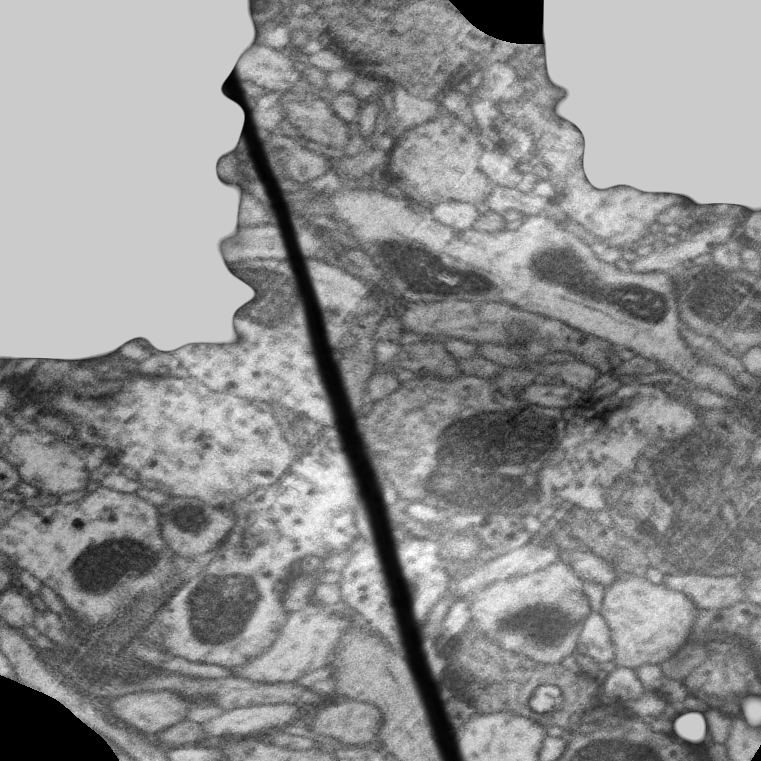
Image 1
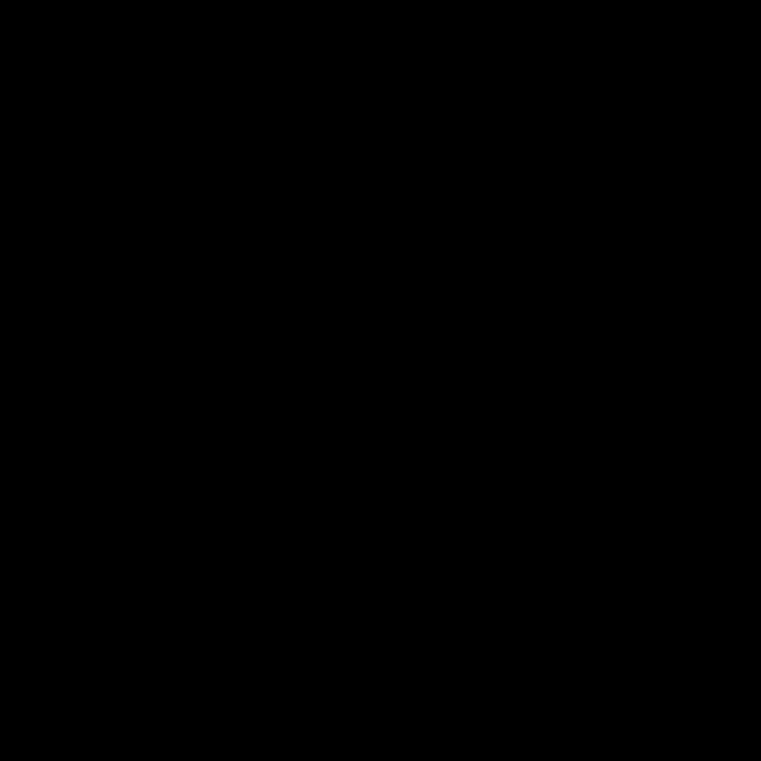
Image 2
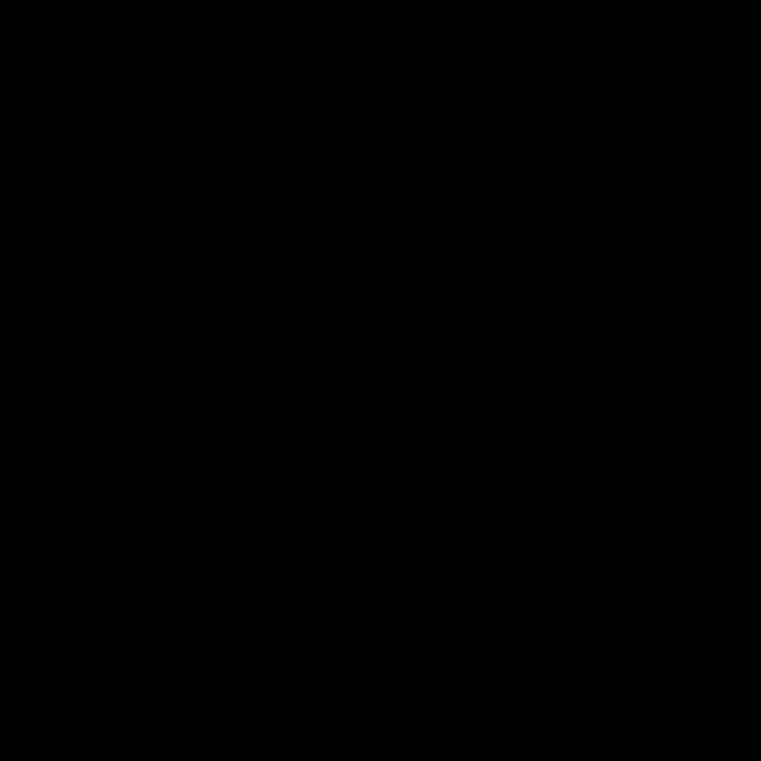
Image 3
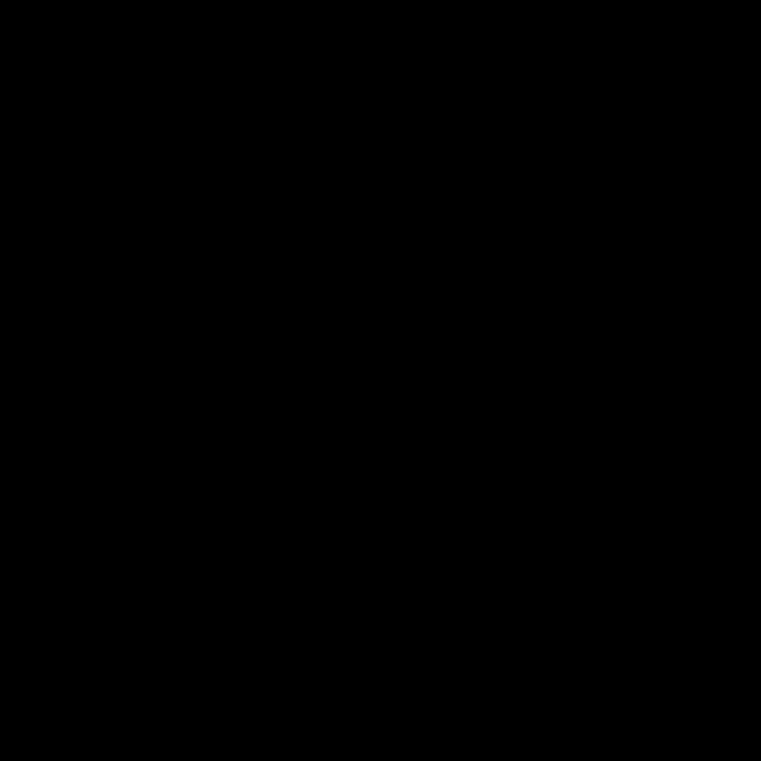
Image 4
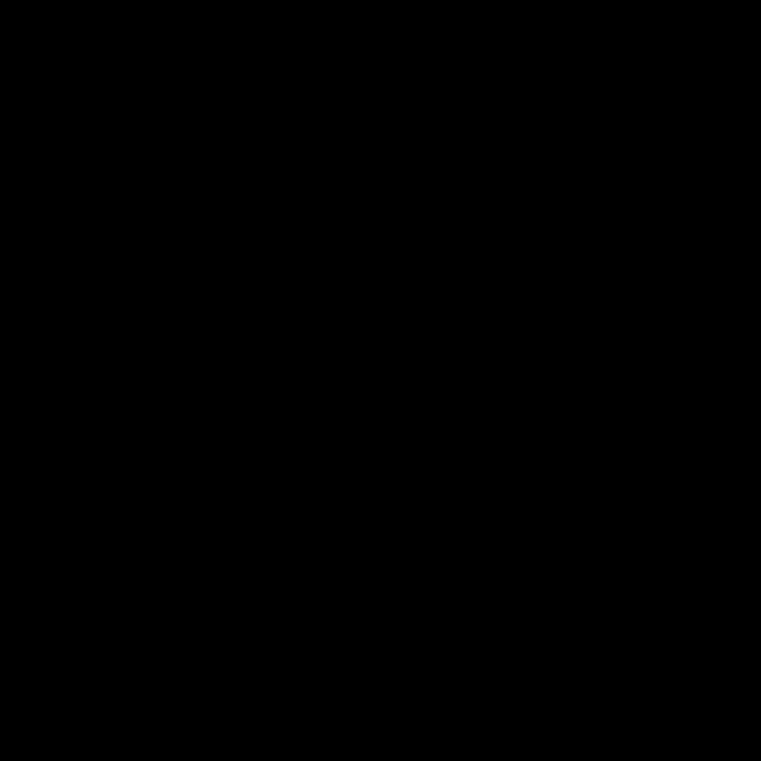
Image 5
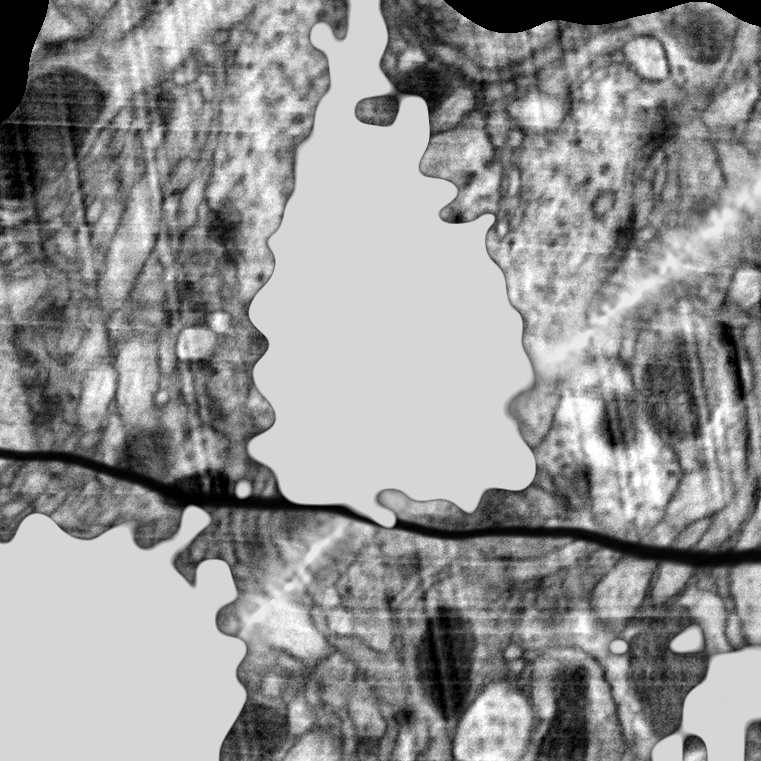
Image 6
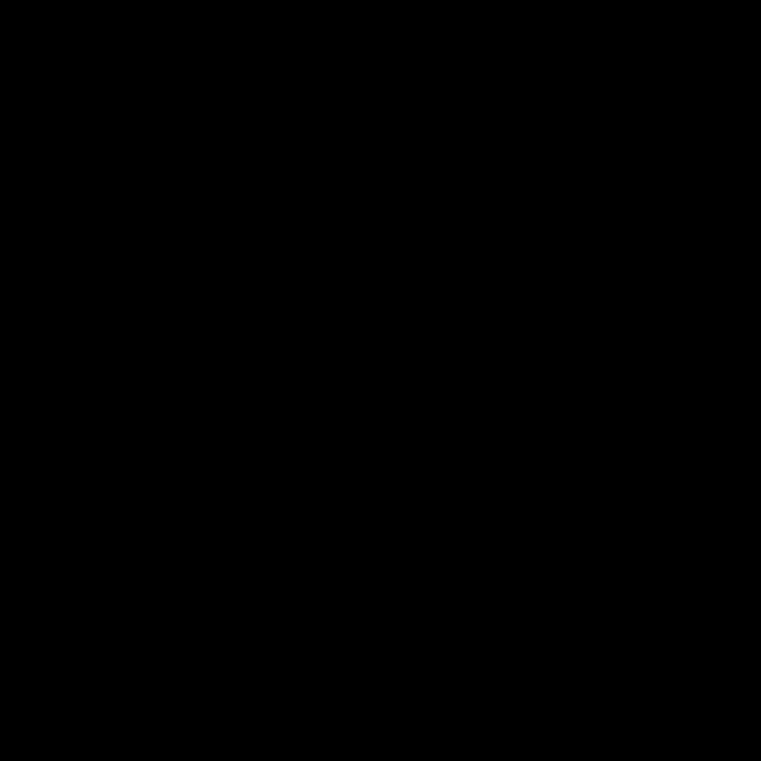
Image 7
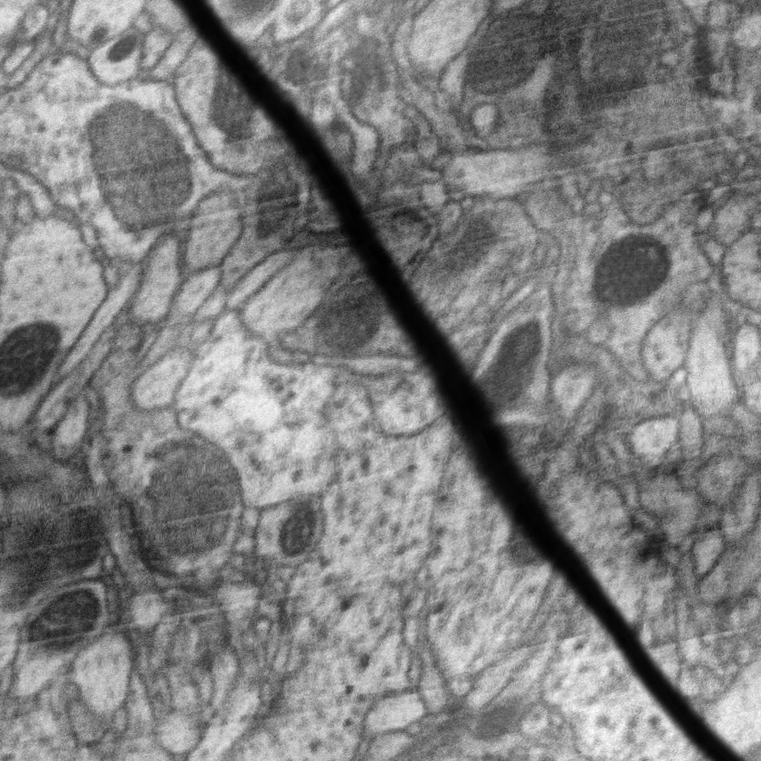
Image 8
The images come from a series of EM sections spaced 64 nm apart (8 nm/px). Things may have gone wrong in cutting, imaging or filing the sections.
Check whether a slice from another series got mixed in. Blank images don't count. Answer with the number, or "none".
none

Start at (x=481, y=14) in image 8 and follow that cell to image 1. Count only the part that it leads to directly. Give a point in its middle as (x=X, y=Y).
(x=649, y=623)

